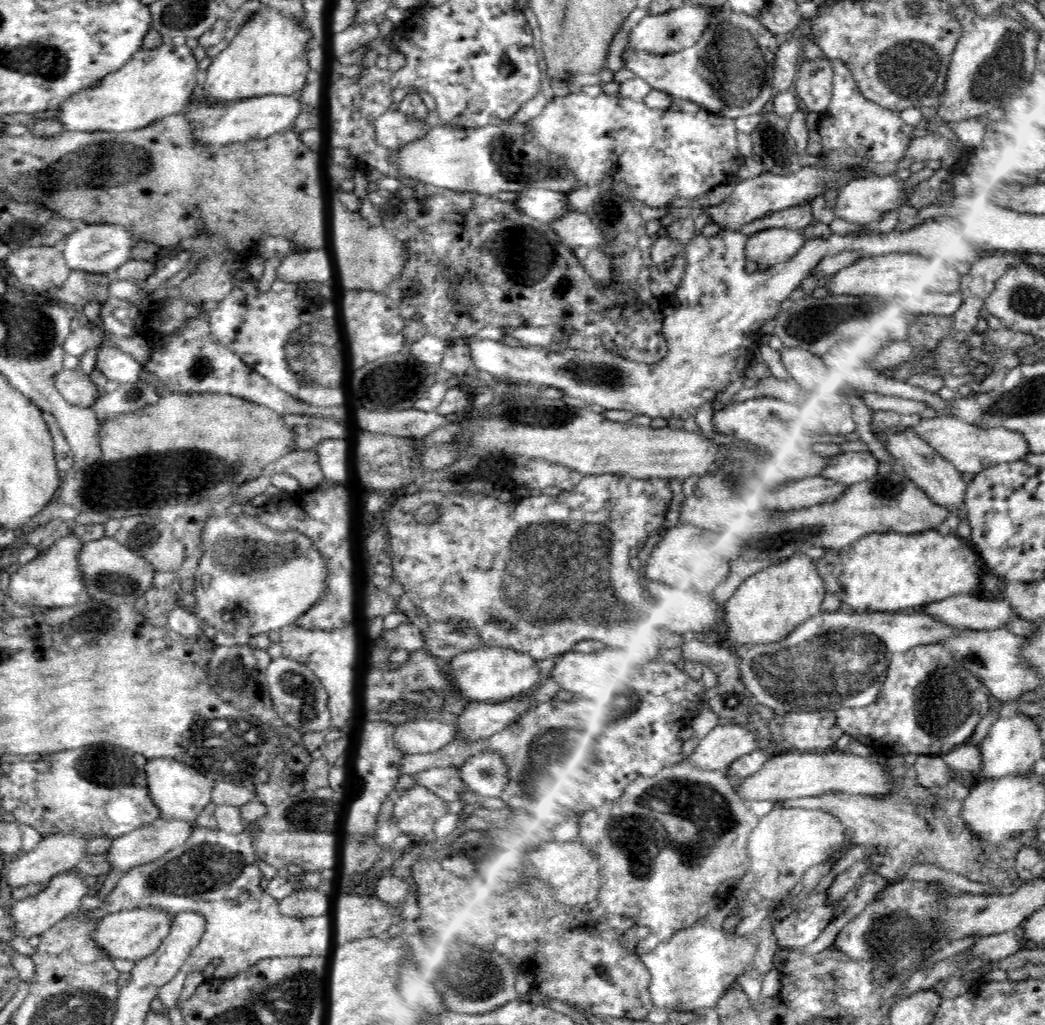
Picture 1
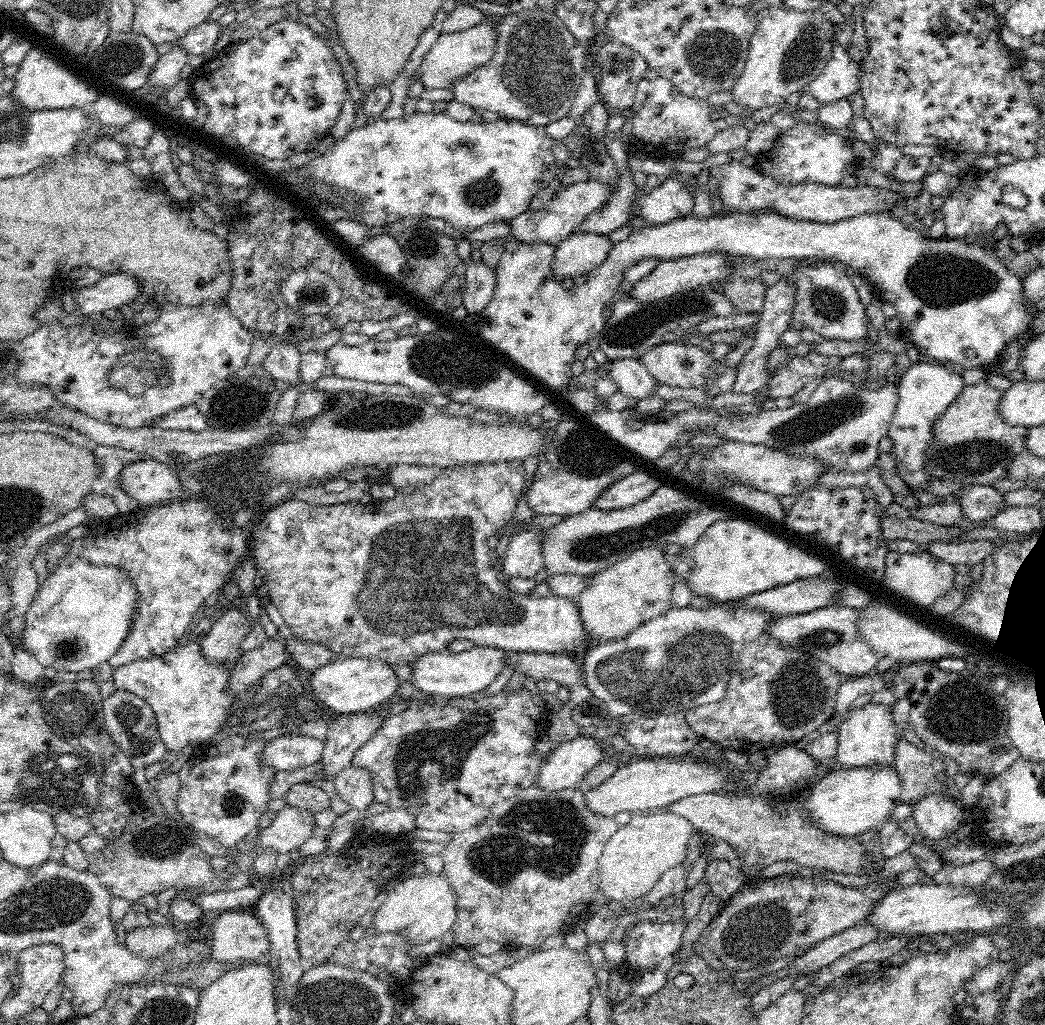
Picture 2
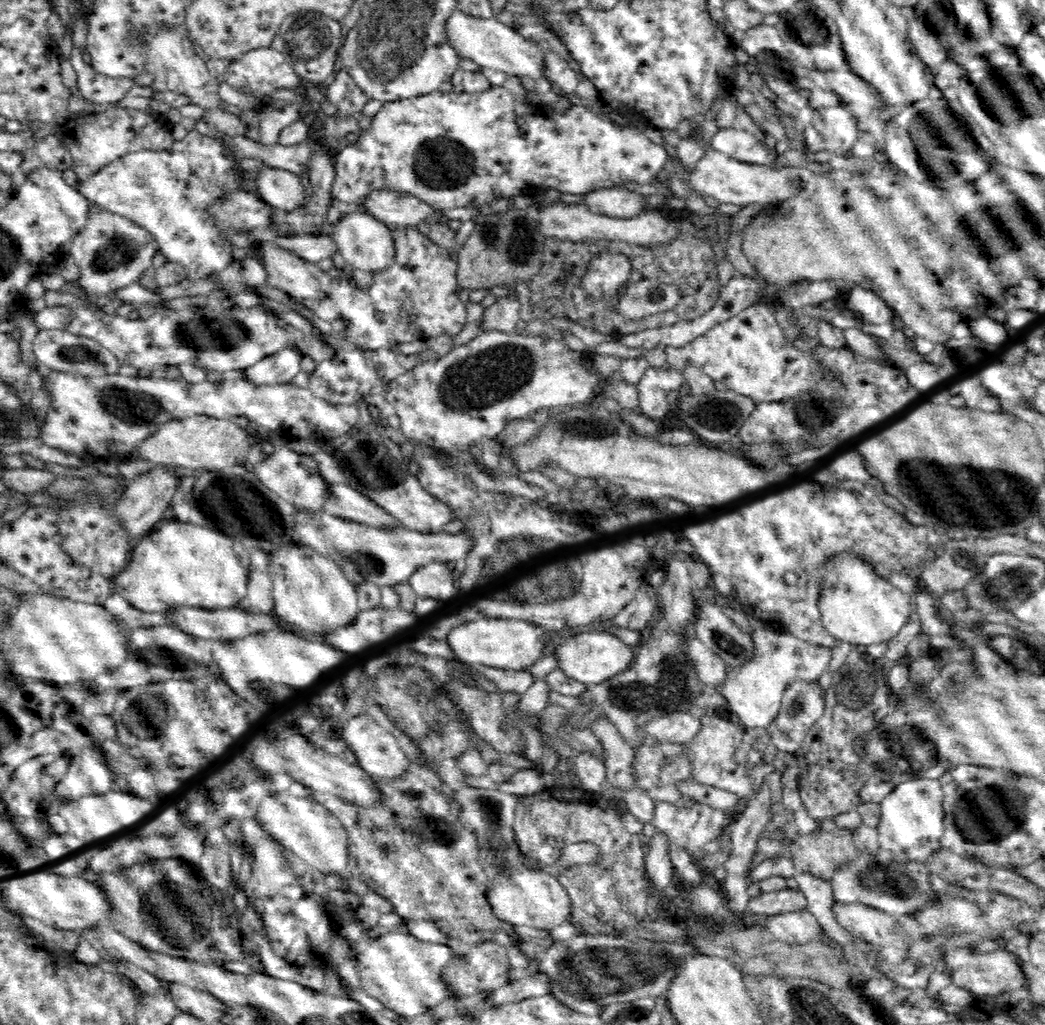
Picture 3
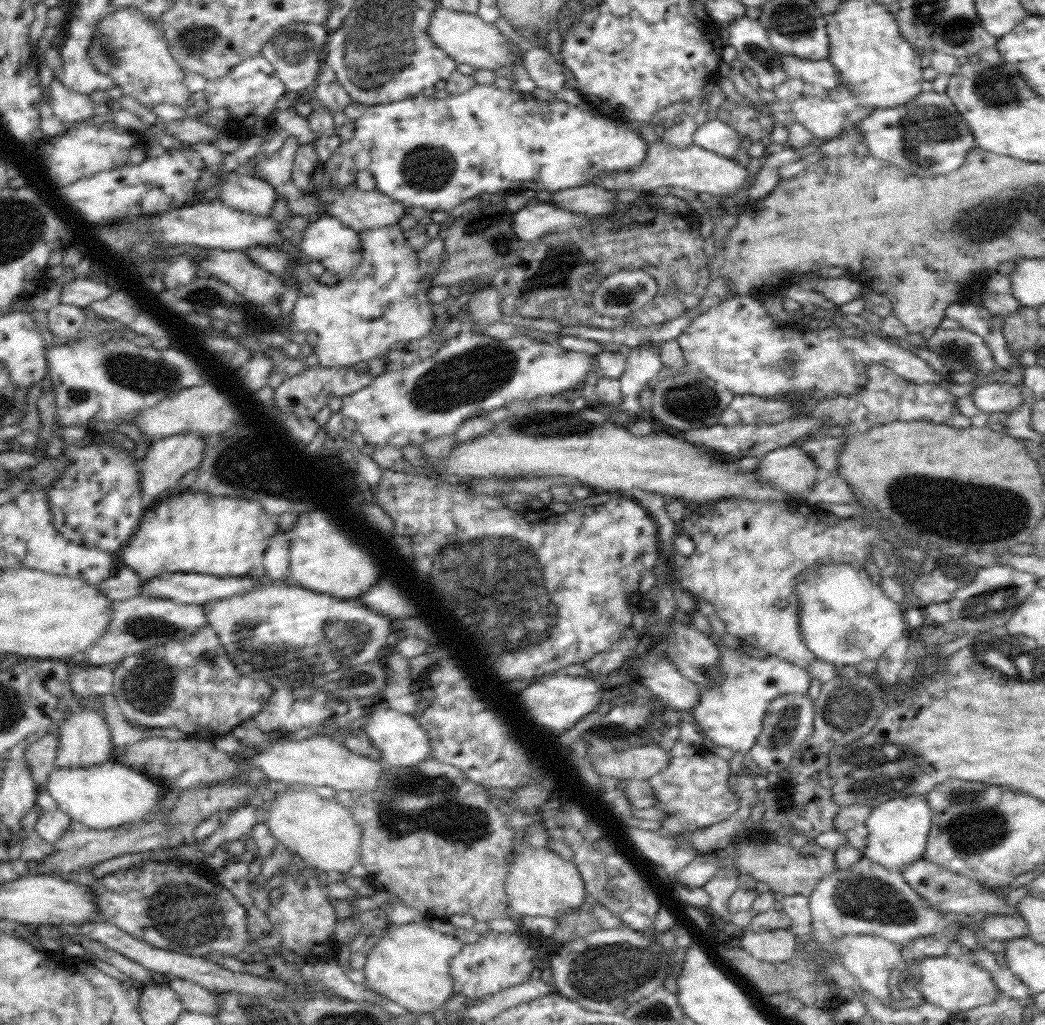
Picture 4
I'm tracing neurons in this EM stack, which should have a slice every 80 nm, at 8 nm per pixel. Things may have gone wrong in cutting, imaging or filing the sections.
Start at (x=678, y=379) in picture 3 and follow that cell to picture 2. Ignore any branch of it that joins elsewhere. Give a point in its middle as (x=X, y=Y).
(x=284, y=363)

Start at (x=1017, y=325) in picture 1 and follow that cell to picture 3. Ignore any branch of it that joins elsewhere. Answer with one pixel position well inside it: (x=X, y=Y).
(x=111, y=251)

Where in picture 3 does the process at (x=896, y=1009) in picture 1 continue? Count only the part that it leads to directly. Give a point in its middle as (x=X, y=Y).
(x=153, y=1013)

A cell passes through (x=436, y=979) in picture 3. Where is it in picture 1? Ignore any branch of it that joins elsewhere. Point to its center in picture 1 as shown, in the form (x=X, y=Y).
(x=690, y=971)

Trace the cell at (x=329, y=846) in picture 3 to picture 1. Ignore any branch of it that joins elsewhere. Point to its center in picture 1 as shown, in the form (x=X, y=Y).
(x=786, y=842)

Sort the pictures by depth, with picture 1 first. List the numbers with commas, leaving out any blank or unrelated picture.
1, 2, 4, 3

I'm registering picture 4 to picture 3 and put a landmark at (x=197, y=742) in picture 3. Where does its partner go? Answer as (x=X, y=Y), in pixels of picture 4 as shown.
(x=198, y=710)

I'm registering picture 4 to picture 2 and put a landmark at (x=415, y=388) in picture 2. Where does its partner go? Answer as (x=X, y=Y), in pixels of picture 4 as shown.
(x=504, y=400)

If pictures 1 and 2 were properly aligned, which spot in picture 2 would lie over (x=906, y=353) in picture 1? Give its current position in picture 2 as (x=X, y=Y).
(x=715, y=374)

